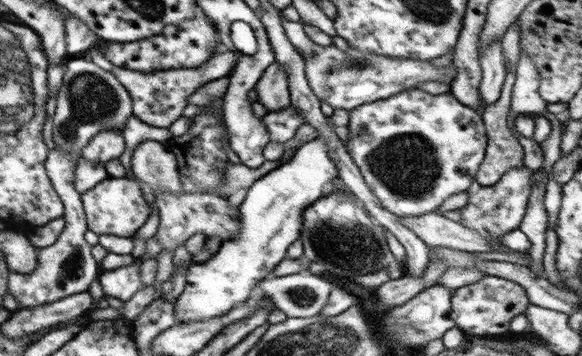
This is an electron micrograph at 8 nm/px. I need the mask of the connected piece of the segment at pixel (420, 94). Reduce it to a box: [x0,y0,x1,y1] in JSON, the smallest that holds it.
[346,90,487,217]

